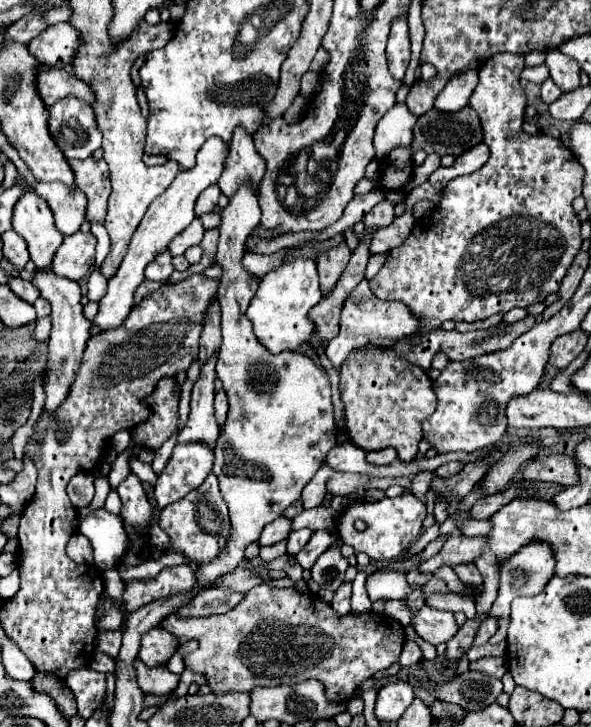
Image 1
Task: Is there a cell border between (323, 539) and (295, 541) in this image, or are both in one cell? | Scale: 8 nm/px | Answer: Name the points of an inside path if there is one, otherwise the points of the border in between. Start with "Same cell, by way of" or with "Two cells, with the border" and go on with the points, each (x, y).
Two cells, with the border (295, 557), (302, 550), (302, 547), (304, 547), (304, 545), (308, 543), (310, 537), (313, 535), (313, 532)

